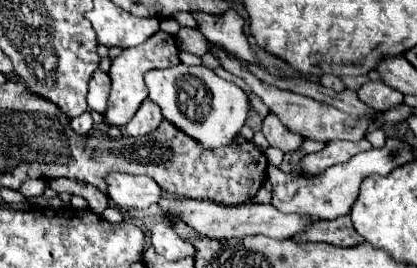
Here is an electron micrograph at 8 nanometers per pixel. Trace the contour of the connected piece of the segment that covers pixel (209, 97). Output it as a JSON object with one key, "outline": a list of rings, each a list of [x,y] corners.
{"outline":[[[179,63],[167,69],[151,69],[145,73],[145,85],[149,87],[149,99],[161,107],[163,117],[185,133],[191,133],[191,137],[197,137],[207,149],[227,145],[245,125],[249,113],[245,91],[235,83],[221,79],[205,65]]]}

